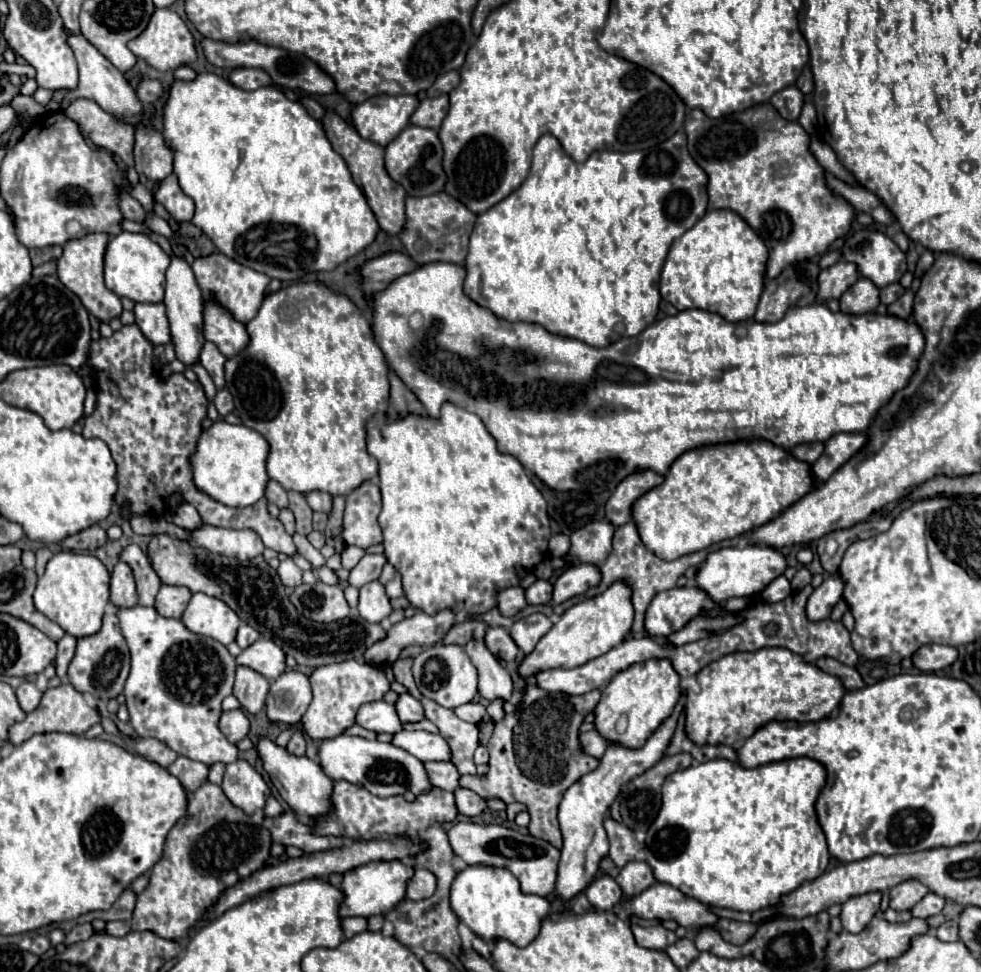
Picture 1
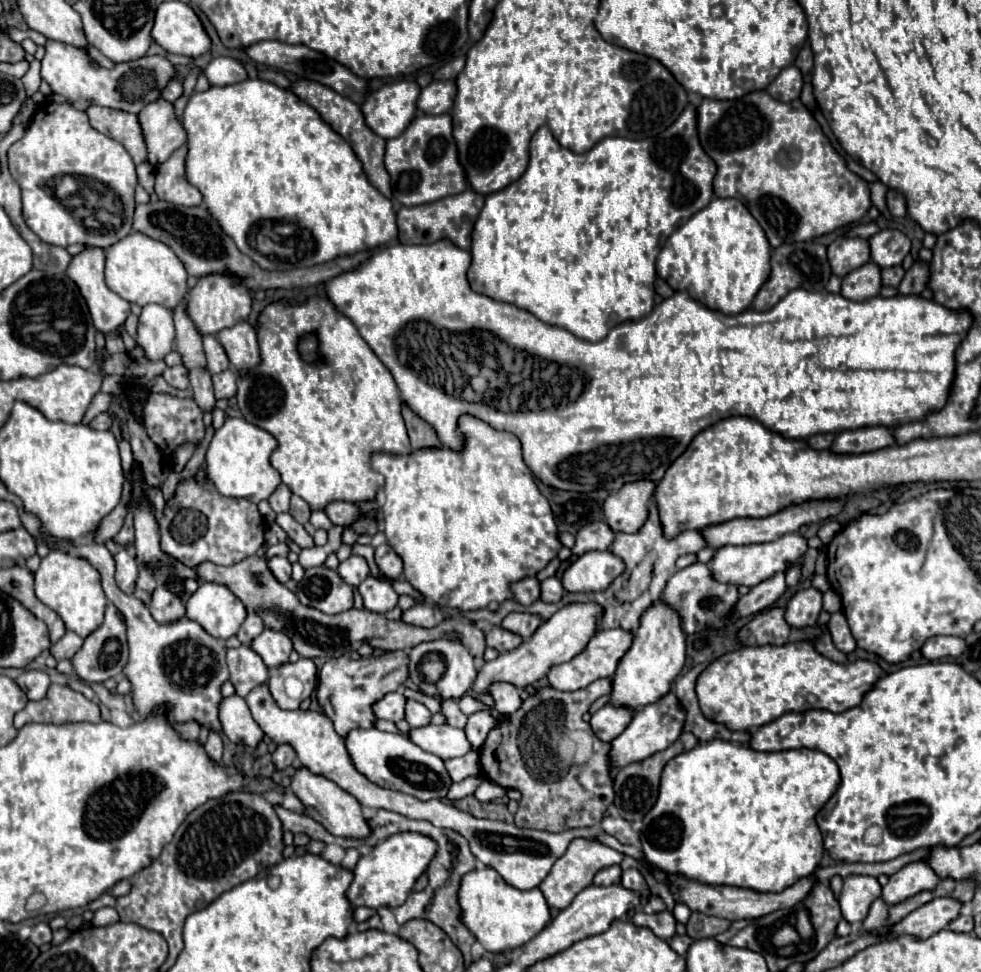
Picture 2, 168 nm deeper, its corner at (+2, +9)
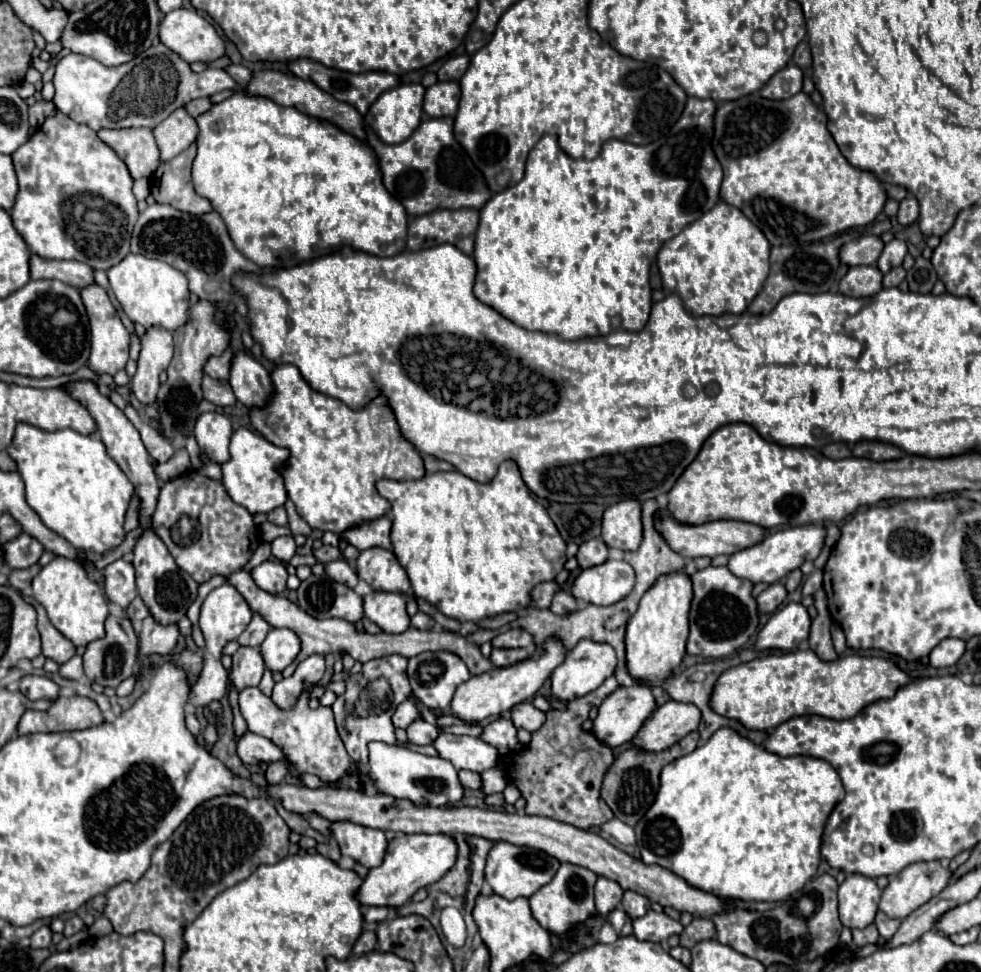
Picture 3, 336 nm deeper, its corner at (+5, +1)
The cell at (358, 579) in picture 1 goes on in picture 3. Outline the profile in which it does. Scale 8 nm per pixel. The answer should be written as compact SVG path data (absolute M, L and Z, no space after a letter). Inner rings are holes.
M346 560L328 562L328 564L324 564L324 570L326 570L326 574L328 574L332 580L336 580L336 582L348 586L348 588L354 588L356 582L358 582L358 576L356 576L354 568L350 568Z

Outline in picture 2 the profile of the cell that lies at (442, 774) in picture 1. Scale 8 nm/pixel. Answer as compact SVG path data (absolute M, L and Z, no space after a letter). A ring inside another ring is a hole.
M467 752L465 756L449 758L449 760L445 760L445 768L447 768L453 782L461 782L469 776L477 776L481 772L479 754L477 752Z

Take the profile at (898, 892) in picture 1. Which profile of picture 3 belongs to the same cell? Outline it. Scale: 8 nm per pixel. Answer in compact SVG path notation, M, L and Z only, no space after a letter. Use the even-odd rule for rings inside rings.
M938 860L908 864L900 874L890 878L890 884L882 892L880 910L890 918L906 918L910 912L938 896L952 878L952 870L946 870Z

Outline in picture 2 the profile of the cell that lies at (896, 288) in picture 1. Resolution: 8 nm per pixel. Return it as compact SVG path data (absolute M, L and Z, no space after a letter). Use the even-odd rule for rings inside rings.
M895 266L895 268L885 268L881 272L881 280L883 280L883 286L891 286L891 288L897 288L899 282L903 280L903 274L905 270L901 266Z

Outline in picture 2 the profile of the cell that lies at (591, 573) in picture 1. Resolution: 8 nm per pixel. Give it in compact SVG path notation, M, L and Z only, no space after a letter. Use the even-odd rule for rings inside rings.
M609 550L587 552L563 572L561 584L567 592L597 592L607 588L623 570L623 560Z

